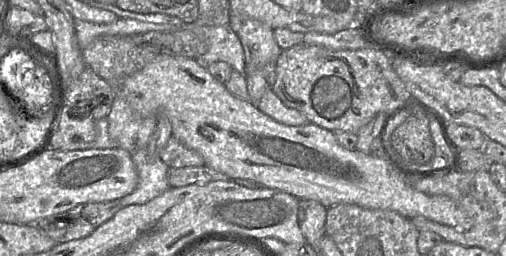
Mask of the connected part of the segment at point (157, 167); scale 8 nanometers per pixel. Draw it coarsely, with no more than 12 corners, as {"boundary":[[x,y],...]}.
{"boundary":[[147,151],[132,158],[139,183],[117,199],[122,207],[147,203],[170,188],[170,167]]}

